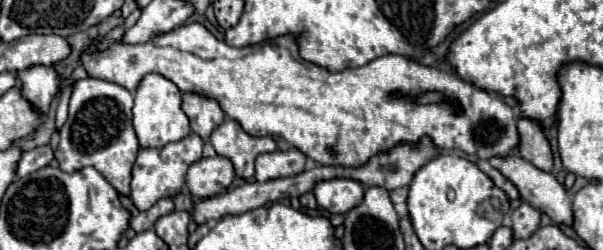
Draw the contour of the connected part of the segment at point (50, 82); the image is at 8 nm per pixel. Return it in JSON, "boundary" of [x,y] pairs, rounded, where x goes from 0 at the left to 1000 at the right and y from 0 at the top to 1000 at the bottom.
{"boundary":[[[58,260],[32,292],[35,340],[38,340],[38,388],[51,404],[68,452],[81,444],[81,412],[98,364],[98,300],[85,268]]]}

